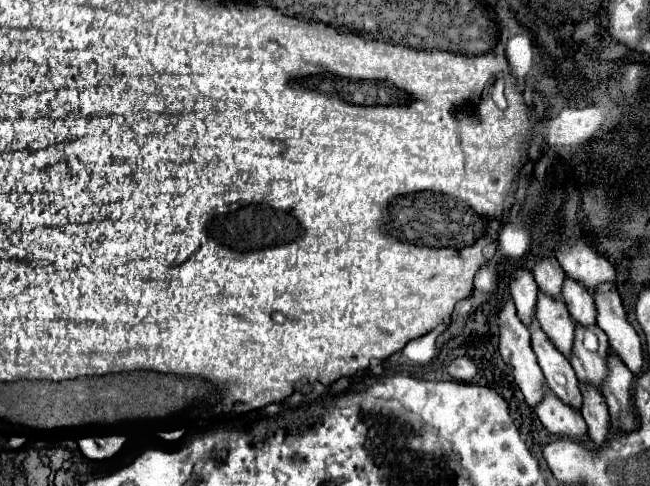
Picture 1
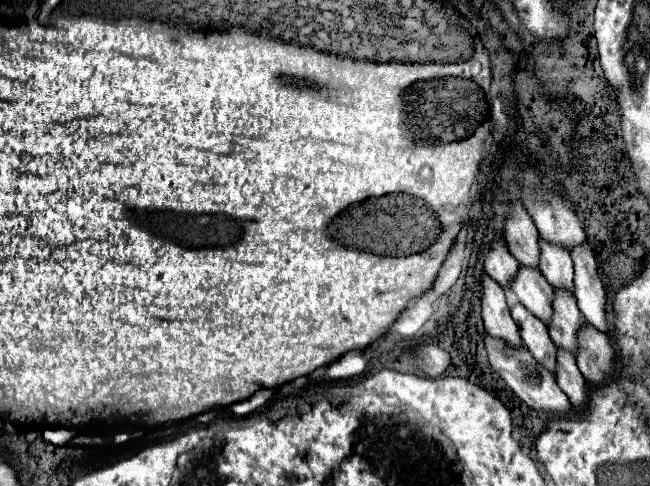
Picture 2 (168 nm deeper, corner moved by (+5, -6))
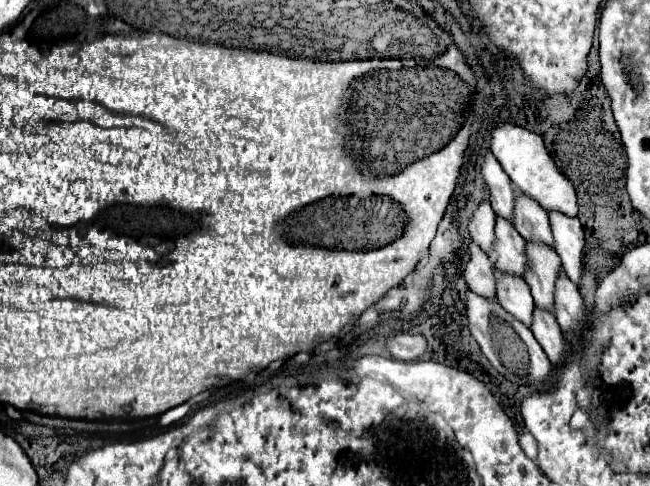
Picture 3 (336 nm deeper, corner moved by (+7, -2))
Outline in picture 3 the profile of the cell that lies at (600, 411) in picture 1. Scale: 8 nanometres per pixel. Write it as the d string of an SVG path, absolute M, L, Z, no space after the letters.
M533 312L533 326L531 326L533 336L537 338L537 342L541 344L541 348L545 350L545 354L549 356L551 364L555 368L559 368L565 360L565 352L567 352L567 340L555 320L555 316L551 312Z

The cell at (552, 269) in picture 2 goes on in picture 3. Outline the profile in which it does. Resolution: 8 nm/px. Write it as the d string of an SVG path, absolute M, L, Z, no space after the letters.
M517 194L517 220L513 226L527 242L547 244L549 248L555 248L547 212L539 204L533 204L533 200L525 200L521 194Z

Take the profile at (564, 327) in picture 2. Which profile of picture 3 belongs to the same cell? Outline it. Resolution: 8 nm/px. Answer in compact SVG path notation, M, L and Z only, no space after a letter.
M527 244L529 260L533 260L533 268L529 268L529 280L525 280L535 298L535 306L541 310L553 310L555 300L555 282L561 274L561 260L551 248L533 248Z

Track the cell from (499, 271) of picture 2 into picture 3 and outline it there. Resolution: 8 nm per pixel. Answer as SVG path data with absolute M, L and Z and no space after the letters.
M481 202L479 208L473 214L473 220L469 222L469 232L475 244L491 256L493 244L495 244L495 212L489 202Z

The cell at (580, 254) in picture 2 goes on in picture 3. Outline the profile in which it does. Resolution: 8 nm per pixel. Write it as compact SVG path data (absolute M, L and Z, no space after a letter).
M559 212L549 214L549 222L553 228L553 238L557 240L557 254L563 262L563 270L573 284L581 284L581 268L583 268L583 226L577 218L561 216Z

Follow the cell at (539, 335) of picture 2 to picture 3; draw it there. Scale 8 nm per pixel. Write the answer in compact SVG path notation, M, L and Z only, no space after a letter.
M497 276L497 300L513 318L521 320L527 328L531 326L535 302L527 282L505 280L505 276Z

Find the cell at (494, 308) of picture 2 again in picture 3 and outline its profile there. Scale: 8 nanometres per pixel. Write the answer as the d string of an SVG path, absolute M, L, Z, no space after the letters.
M471 242L471 260L467 262L465 268L465 282L471 292L497 302L497 282L495 282L495 268L489 256L477 248L477 244Z

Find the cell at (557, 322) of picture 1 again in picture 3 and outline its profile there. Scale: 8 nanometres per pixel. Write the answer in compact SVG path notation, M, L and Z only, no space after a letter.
M497 218L497 248L495 248L495 270L509 276L525 278L529 258L525 252L525 240L507 220Z

